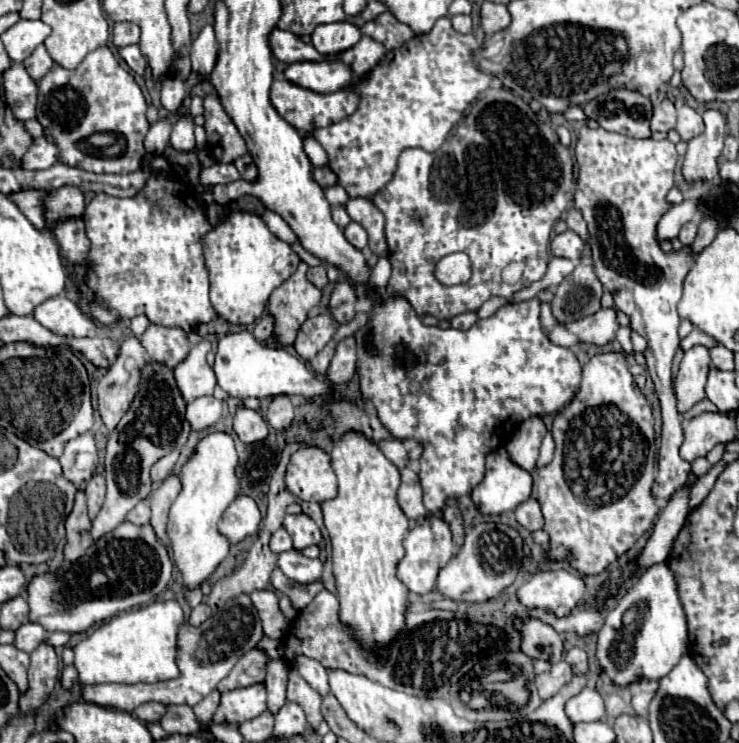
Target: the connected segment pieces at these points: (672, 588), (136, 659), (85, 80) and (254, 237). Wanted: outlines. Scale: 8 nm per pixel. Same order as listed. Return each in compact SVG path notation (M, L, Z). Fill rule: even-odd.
M669 563L647 567L609 611L599 631L597 659L617 685L631 685L637 677L659 681L687 653L687 617L677 593L677 579Z
M155 601L151 605L145 605L145 607L139 607L139 609L131 609L127 613L115 615L111 621L103 623L87 639L83 639L81 643L75 645L75 669L79 671L79 681L81 683L89 683L89 685L93 685L93 683L129 683L129 685L133 685L133 683L157 683L157 681L167 681L167 679L179 677L181 671L177 667L177 659L175 657L177 657L177 631L181 627L181 623L183 623L183 609L181 609L181 605L177 601Z
M109 47L91 51L73 71L55 65L37 87L37 121L45 127L45 137L59 145L63 163L93 173L119 175L141 167L141 159L145 157L143 139L149 131L145 119L147 103L135 79L117 63Z
M227 213L223 217L223 221L219 221L203 237L203 253L205 253L207 271L209 271L213 309L233 325L255 323L263 315L273 289L283 285L293 275L293 271L297 269L297 263L299 263L299 255L289 247L289 243L275 237L269 231L269 227L265 225L265 221L259 215L251 215L251 213Z

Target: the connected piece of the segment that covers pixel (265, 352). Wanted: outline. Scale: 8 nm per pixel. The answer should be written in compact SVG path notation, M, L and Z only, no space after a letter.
M249 331L229 333L219 341L213 371L219 387L227 391L227 395L239 399L247 397L267 399L275 395L301 395L305 399L311 399L311 397L325 397L329 393L325 383L315 379L309 373L307 365L295 353L289 353L279 345L267 347L259 343Z

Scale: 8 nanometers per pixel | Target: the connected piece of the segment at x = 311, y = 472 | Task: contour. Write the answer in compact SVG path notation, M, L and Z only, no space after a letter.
M301 447L291 455L285 475L287 489L301 501L323 503L337 495L331 457L317 447Z

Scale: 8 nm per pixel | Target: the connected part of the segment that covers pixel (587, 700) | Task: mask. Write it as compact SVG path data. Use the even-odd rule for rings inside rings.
M585 687L579 695L575 695L569 703L567 703L567 717L571 717L571 721L579 723L579 721L599 721L605 713L605 705L603 705L603 697L599 695L597 689L589 689Z

